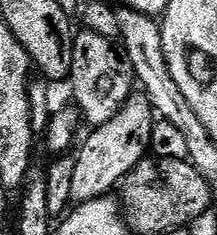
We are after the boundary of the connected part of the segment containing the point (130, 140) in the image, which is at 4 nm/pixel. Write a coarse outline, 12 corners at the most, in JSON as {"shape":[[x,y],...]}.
{"shape":[[144,93],[95,128],[75,156],[72,198],[113,194],[149,154]]}

